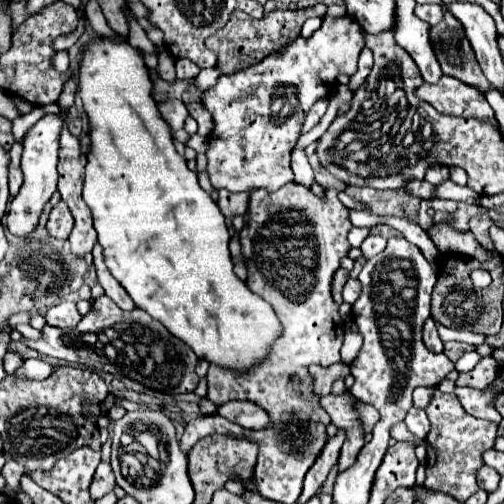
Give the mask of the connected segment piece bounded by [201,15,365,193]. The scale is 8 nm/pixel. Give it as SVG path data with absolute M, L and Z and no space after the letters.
M349 15L345 17L325 17L323 25L311 37L297 37L283 51L267 55L251 67L243 67L231 75L221 75L213 87L201 93L201 105L211 113L215 129L209 137L207 147L207 173L215 189L227 191L251 191L263 187L267 191L277 191L279 187L293 181L291 171L291 151L299 139L299 131L307 111L319 101L327 99L337 83L339 75L353 75L357 71L357 59L363 41L363 27Z

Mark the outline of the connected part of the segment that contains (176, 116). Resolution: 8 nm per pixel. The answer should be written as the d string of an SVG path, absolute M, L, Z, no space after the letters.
M169 99L169 101L165 101L165 103L159 103L159 111L161 111L161 115L167 119L167 123L171 125L173 131L183 129L185 119L189 117L189 111L187 111L185 103L179 101L179 99Z

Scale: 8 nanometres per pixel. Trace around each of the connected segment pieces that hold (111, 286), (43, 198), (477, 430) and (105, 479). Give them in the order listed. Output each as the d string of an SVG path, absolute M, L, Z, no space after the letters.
M99 243L93 247L93 265L95 265L95 269L97 269L97 279L99 279L105 295L111 297L121 309L131 311L131 309L135 307L135 303L133 303L133 299L127 295L127 291L123 289L123 285L117 283L117 279L115 279L115 277L109 273L109 269L105 267L105 263L103 263L103 253L101 253L101 245L99 245Z
M47 113L23 137L21 171L23 171L25 179L23 179L23 187L19 189L19 195L11 201L11 207L7 213L7 229L17 237L25 237L27 233L31 233L35 229L43 205L57 191L57 159L59 159L59 131L61 131L61 127L63 127L61 113Z
M433 387L433 397L425 407L425 413L431 421L431 429L425 437L427 443L427 477L425 487L433 487L445 491L447 495L459 499L461 503L479 491L477 487L477 471L483 467L483 451L493 449L497 437L497 423L475 419L469 415L459 397L453 393L441 393Z
M101 463L95 471L93 483L89 487L89 493L93 499L101 499L103 495L107 495L109 491L113 491L113 471L109 463Z

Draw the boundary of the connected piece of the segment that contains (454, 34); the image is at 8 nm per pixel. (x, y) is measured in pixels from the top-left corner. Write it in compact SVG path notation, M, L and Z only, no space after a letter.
M445 11L441 23L429 29L429 39L445 75L453 75L483 93L491 89L479 63L475 63L471 45L463 35L463 25L455 19L455 15L451 15L451 11Z

